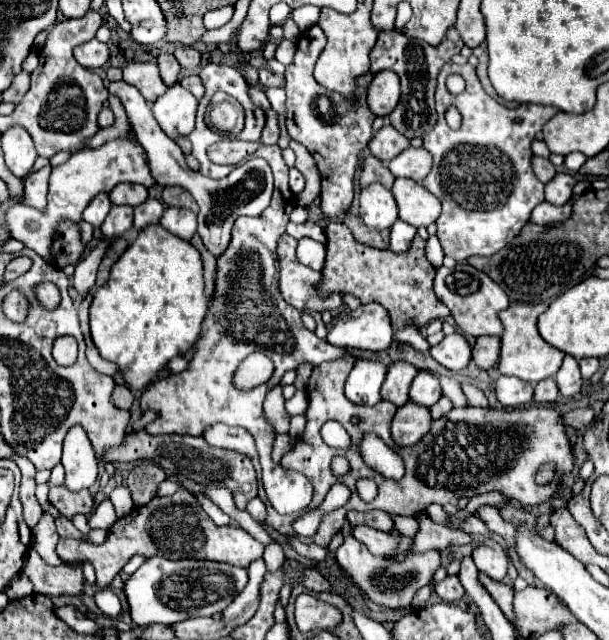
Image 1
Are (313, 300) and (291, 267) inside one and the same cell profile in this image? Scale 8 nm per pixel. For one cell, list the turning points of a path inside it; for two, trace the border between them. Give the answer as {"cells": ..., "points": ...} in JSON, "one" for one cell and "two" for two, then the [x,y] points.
{"cells":"one","points":[[286,277]]}

